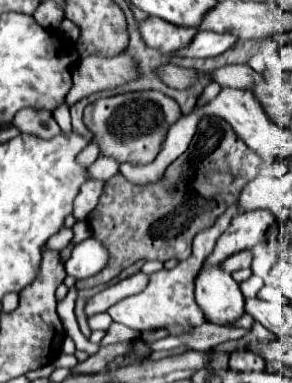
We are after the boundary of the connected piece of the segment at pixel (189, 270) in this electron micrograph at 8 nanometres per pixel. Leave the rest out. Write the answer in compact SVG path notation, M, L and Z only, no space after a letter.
M229 206L227 212L215 222L215 226L211 226L207 230L201 230L193 238L193 254L187 260L179 262L173 270L159 270L159 272L151 274L149 286L143 292L121 300L121 302L117 302L115 306L111 306L107 310L111 314L111 318L115 322L121 322L121 324L129 326L131 330L137 330L137 332L145 332L145 330L151 330L151 328L167 328L167 326L173 326L173 324L201 326L205 322L205 318L203 318L203 312L199 310L199 306L193 298L193 282L195 282L207 254L211 254L211 250L215 248L217 238L227 230L227 226L235 218L235 214L237 214L237 208Z

